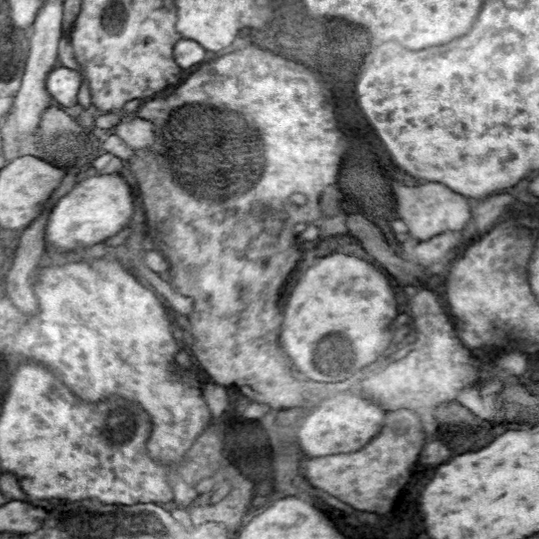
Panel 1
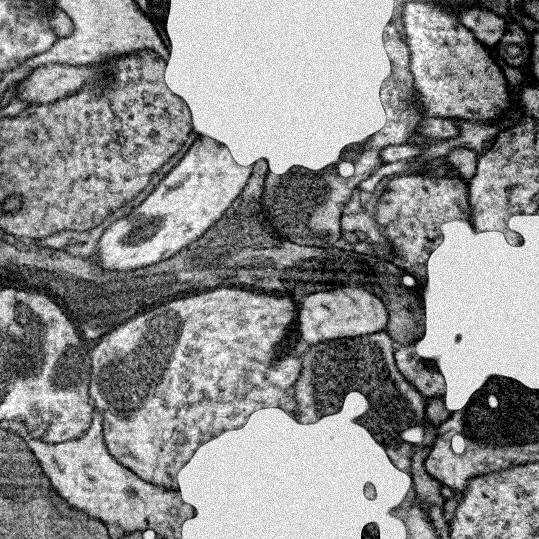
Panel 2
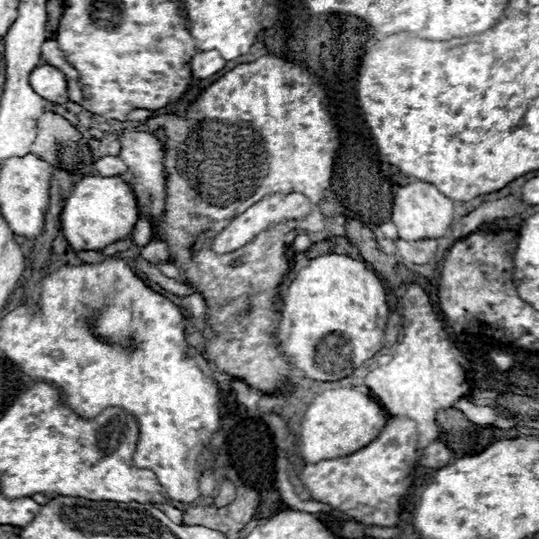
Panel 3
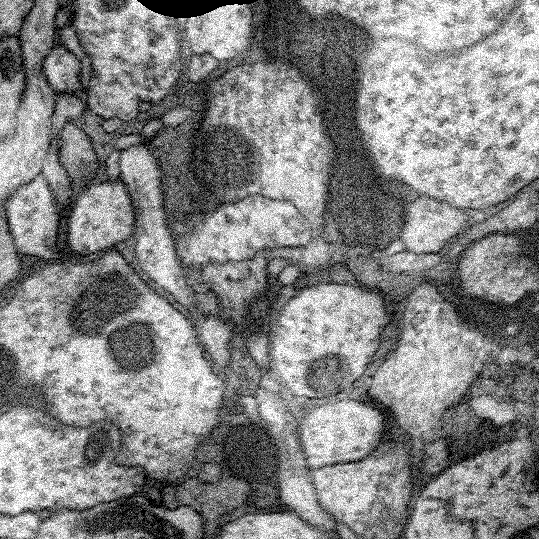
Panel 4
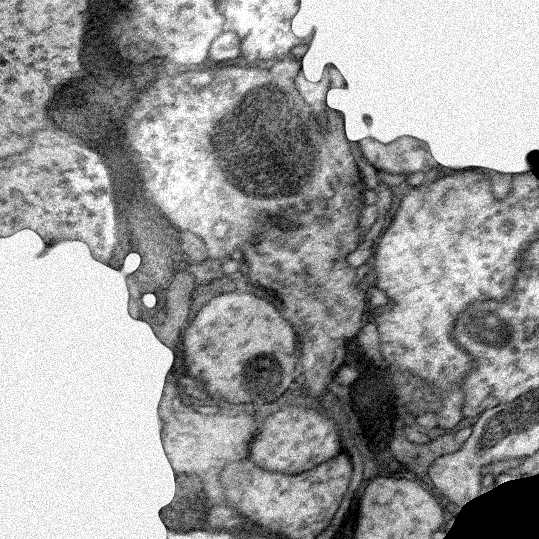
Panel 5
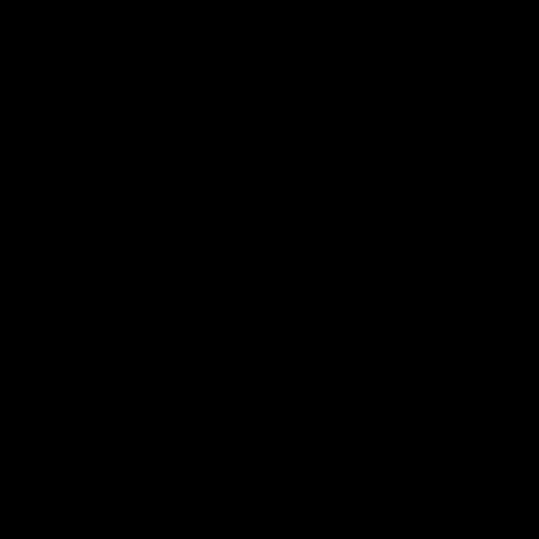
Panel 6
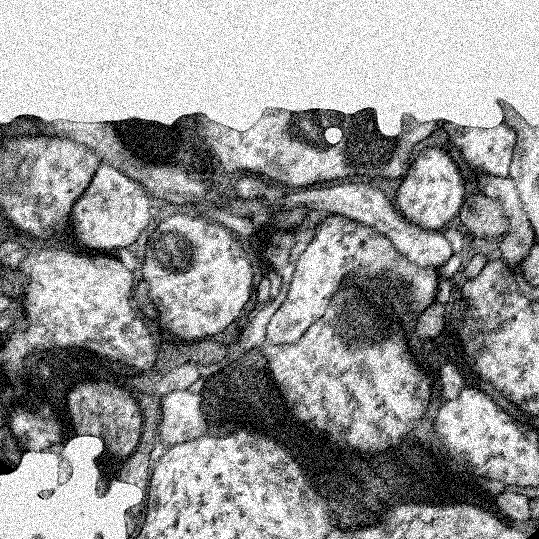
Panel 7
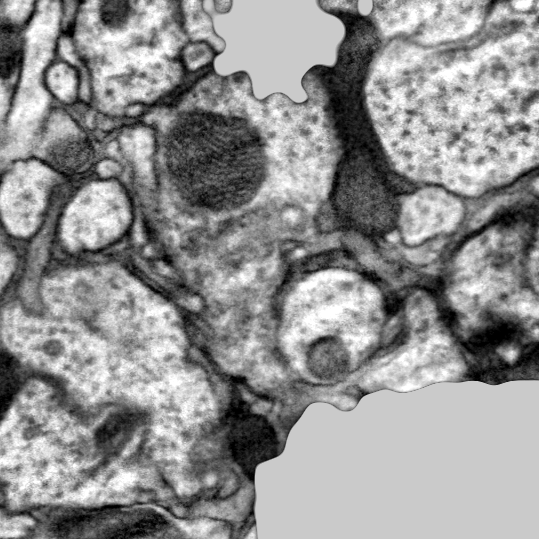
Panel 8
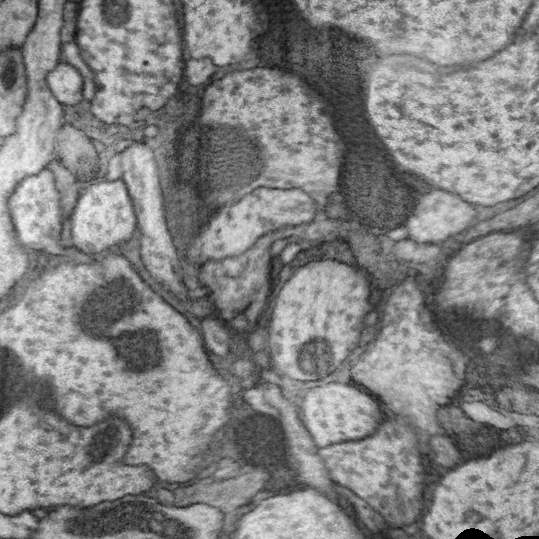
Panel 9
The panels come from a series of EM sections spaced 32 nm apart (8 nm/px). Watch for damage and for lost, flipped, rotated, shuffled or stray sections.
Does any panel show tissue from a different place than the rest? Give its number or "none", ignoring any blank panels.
2

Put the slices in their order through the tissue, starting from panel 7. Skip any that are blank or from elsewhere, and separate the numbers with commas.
7, 4, 9, 3, 8, 5, 1

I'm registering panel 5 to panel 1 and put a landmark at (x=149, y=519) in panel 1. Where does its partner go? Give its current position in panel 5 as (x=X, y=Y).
(x=495, y=424)

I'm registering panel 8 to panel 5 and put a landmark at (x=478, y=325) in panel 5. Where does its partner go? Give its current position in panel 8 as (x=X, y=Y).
(x=125, y=421)

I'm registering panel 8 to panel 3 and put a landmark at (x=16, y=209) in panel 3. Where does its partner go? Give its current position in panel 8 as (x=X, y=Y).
(x=14, y=215)

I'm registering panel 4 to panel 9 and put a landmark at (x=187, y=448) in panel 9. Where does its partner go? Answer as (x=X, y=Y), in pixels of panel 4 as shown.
(x=176, y=448)

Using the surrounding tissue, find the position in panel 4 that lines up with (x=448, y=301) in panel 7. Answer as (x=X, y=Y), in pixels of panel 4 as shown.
(x=153, y=118)

